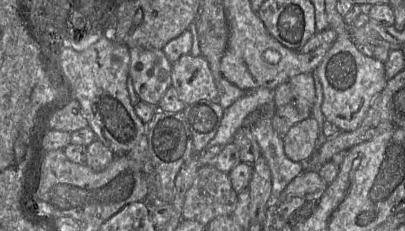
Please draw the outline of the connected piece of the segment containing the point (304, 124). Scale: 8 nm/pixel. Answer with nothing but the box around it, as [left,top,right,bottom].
[283,116,319,162]

